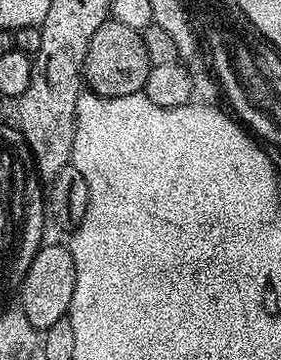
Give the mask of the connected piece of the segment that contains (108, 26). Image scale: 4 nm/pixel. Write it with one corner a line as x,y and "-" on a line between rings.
108,18
90,38
82,71
84,81
86,85
88,82
88,89
92,93
98,97
114,98
140,93
152,67
142,35
125,24

